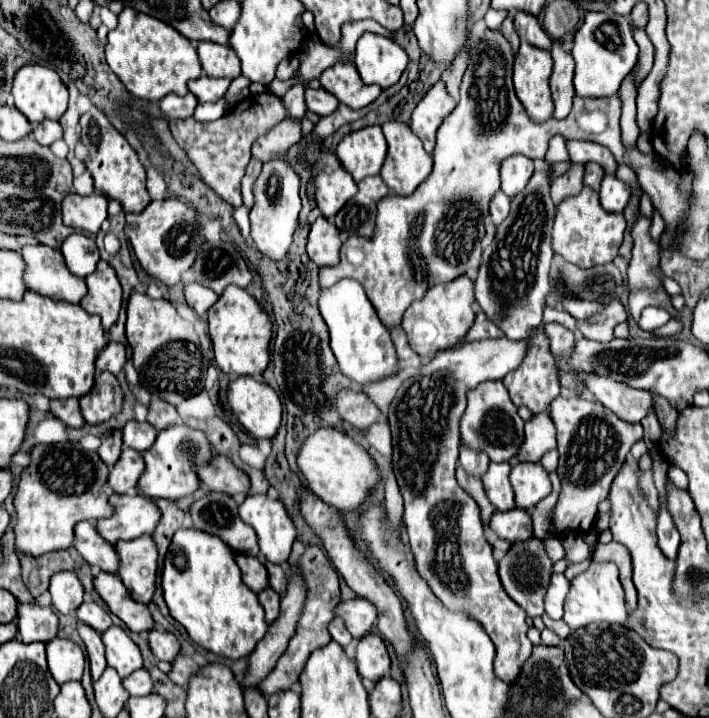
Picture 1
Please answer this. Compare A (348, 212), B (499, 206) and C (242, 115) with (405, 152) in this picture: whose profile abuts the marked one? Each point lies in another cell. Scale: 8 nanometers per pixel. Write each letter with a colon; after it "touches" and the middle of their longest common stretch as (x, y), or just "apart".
A: touches (385, 183)
B: apart
C: apart

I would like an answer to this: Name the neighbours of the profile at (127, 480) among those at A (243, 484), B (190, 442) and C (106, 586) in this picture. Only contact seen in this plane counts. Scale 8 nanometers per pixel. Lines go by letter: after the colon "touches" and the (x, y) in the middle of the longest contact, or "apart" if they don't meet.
A: apart
B: touches (143, 470)
C: apart

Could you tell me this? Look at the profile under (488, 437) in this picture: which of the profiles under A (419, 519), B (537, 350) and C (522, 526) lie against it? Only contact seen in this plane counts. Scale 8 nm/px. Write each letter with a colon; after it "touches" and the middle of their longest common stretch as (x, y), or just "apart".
A: touches (467, 402)
B: touches (509, 394)
C: apart

